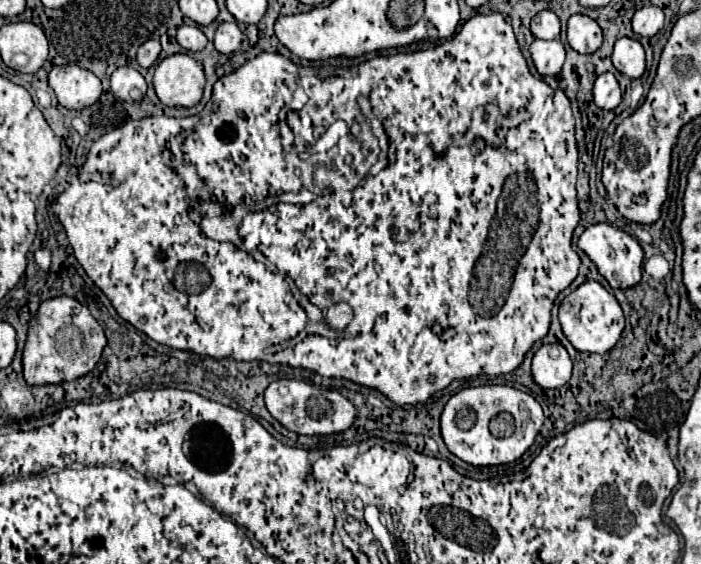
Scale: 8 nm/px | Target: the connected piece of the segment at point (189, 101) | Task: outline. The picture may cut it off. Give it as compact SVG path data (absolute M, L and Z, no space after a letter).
M188 54L164 58L154 72L154 90L162 104L192 108L204 92L204 68Z

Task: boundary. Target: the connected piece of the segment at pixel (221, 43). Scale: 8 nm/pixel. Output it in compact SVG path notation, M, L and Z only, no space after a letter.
M222 22L216 28L216 36L214 36L214 46L220 54L232 54L240 48L242 44L242 32L236 24L232 22Z

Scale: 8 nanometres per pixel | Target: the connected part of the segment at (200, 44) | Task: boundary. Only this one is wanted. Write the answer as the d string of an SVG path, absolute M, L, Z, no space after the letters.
M182 26L178 28L178 34L176 34L176 40L182 48L190 50L190 52L198 52L198 50L204 50L206 46L206 36L202 34L202 30L198 26Z

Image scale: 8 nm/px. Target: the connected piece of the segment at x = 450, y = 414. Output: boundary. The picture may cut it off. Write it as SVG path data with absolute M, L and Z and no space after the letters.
M510 386L464 388L444 406L440 428L448 450L472 466L496 466L518 460L536 440L544 422L542 406L526 392Z

